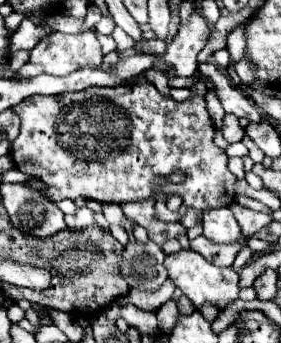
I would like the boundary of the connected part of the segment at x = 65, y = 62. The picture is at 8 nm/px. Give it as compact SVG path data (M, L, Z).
M84 31L76 35L64 35L64 33L50 33L38 41L38 45L30 51L28 63L18 71L20 78L31 78L42 73L48 75L68 75L70 71L82 67L82 65L100 65L104 53L100 47L100 41L96 39L94 31Z

